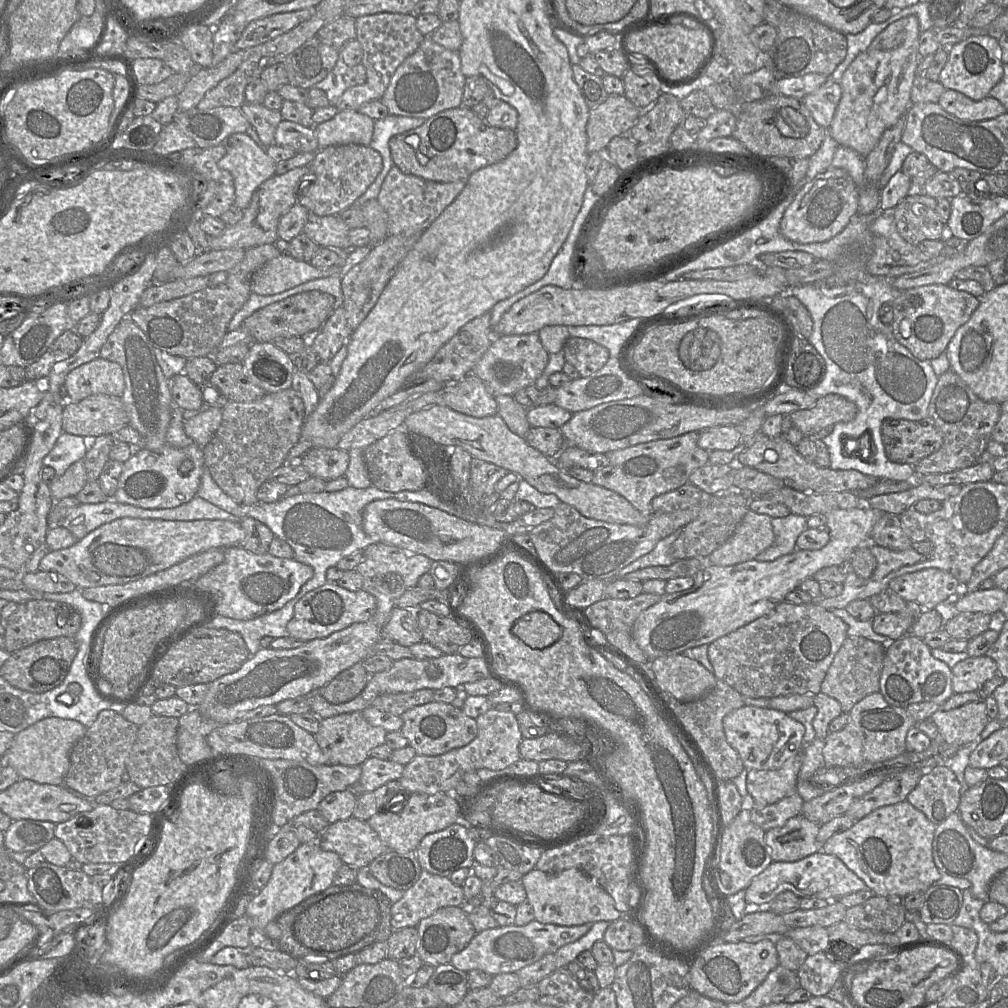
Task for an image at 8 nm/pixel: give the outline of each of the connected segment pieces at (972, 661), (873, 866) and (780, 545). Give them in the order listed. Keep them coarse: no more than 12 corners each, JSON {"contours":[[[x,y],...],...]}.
{"contours":[[[987,655],[951,668],[953,693],[976,692],[997,674]],[[908,801],[831,836],[875,895],[924,892],[941,877],[936,825]],[[796,514],[772,518],[774,543],[755,560],[770,562],[795,551],[808,529]]]}

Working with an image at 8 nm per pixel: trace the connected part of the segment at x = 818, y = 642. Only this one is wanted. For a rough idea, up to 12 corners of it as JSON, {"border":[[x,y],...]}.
{"border":[[784,600],[708,645],[749,698],[818,694],[846,623]]}

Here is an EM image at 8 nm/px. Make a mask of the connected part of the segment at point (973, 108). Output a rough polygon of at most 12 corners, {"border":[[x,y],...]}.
{"border":[[946,89],[938,104],[962,120],[984,121],[1007,113],[990,96],[974,101]]}

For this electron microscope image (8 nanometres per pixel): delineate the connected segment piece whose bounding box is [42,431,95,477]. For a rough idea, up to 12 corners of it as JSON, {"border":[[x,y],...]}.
{"border":[[63,431],[43,466],[62,476],[84,459],[93,439]]}

